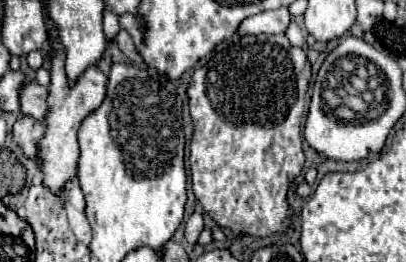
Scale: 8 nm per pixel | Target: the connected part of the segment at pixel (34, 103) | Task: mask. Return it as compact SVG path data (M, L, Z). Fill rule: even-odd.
M25 82L19 92L21 112L33 116L35 120L43 120L47 114L47 88L37 82Z

